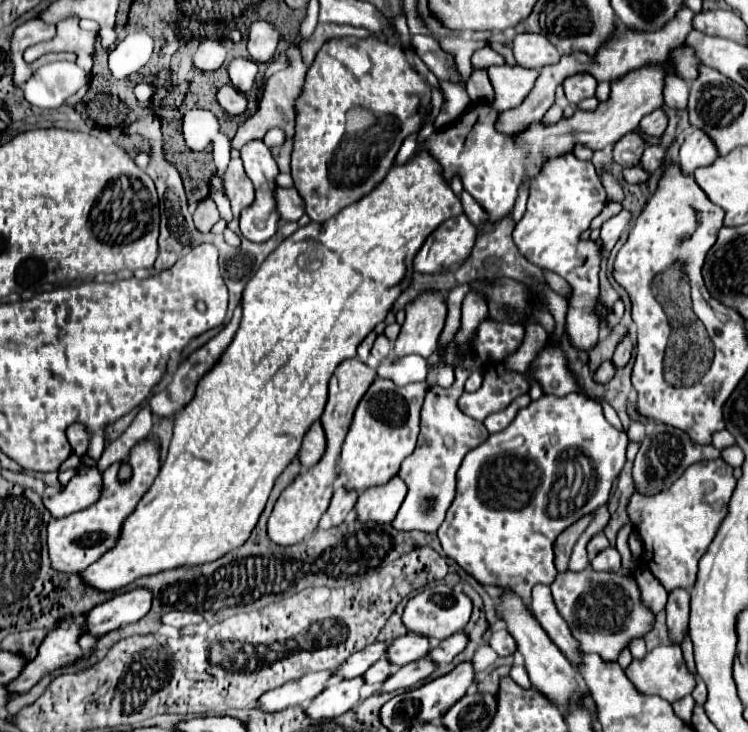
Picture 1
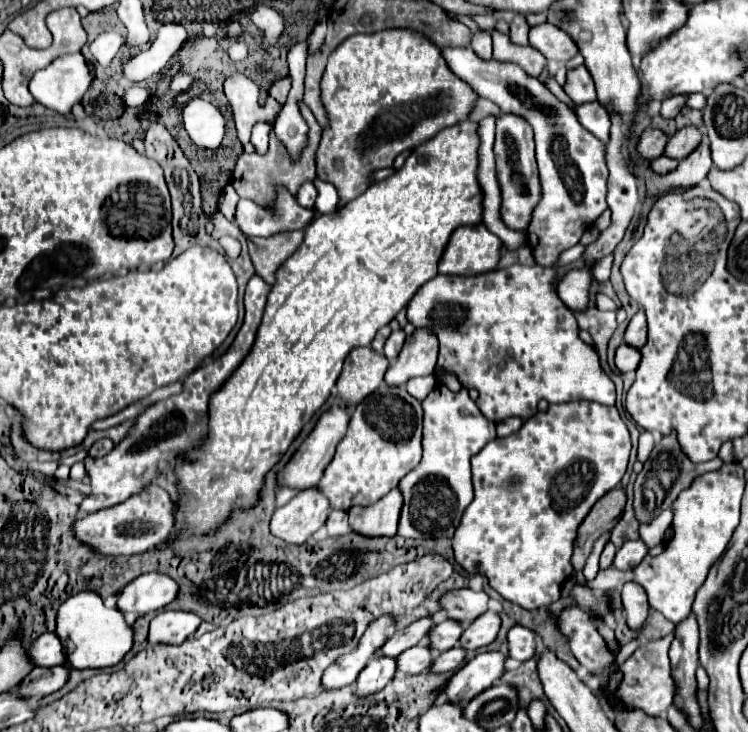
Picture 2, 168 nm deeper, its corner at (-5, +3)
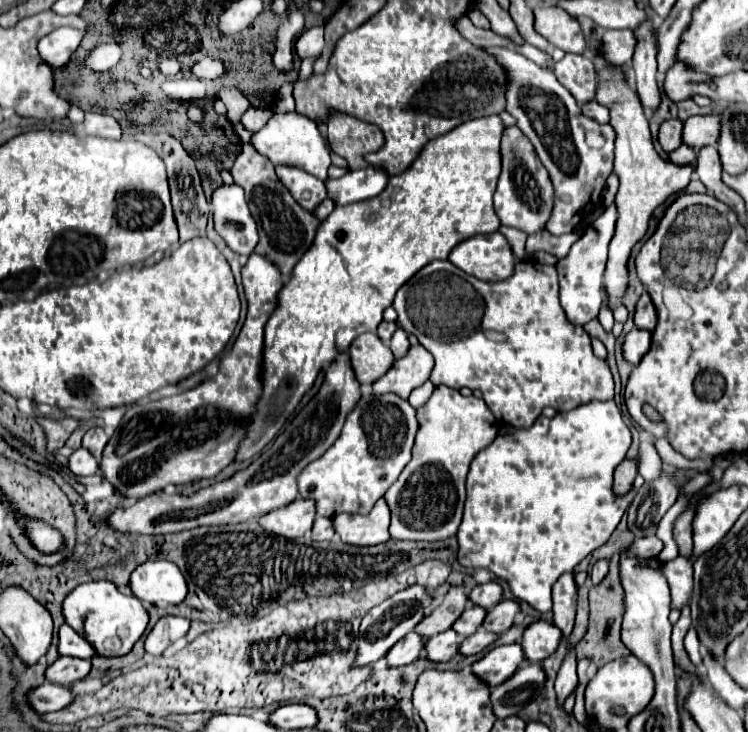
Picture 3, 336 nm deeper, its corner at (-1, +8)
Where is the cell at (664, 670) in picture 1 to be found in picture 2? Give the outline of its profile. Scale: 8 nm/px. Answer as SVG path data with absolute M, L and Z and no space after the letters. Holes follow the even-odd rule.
M670 638L648 642L648 644L640 646L620 666L620 670L624 672L624 680L622 680L622 688L620 688L620 700L624 702L624 706L626 706L626 700L634 702L636 708L642 708L650 716L664 716L664 712L672 706L678 686L672 678L672 666L668 660L668 646L670 646Z

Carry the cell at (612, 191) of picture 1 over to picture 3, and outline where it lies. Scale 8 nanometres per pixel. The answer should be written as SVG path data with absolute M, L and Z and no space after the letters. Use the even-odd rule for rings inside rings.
M608 207L594 223L596 231L584 231L584 235L572 245L570 253L556 263L560 279L560 303L572 325L586 325L598 317L602 305L602 275L608 261L608 243L616 227L616 207Z

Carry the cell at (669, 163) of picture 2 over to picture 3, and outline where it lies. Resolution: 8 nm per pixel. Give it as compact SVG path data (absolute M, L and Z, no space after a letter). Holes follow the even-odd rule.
M682 145L680 149L670 153L670 161L676 165L694 165L696 163L696 153L690 145Z

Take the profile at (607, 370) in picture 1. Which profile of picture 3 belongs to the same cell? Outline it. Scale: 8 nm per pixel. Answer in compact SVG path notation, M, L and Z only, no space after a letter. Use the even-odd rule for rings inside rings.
M638 327L632 329L632 331L626 335L626 341L624 341L624 357L626 357L632 365L638 365L640 359L648 353L650 343L652 343L652 331L638 329Z

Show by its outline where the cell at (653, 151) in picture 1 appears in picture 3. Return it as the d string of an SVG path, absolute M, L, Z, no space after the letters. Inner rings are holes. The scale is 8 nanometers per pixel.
M696 115L684 121L684 143L700 149L704 145L716 145L720 137L720 115Z

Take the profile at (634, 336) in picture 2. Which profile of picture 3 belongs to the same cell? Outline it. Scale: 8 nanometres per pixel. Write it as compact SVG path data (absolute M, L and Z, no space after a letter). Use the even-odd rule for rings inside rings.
M644 291L644 295L640 297L640 301L638 301L638 305L636 305L634 323L636 323L636 327L640 327L640 329L654 329L654 327L656 327L656 321L658 321L656 307L654 307L650 295Z

